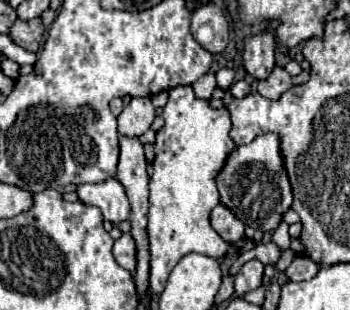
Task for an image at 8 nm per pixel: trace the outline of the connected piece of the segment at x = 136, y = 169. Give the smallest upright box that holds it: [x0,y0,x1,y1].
[116,136,150,292]

